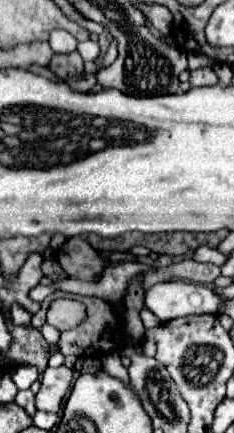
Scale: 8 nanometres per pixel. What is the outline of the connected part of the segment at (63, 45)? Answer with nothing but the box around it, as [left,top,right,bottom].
[49,31,77,53]

